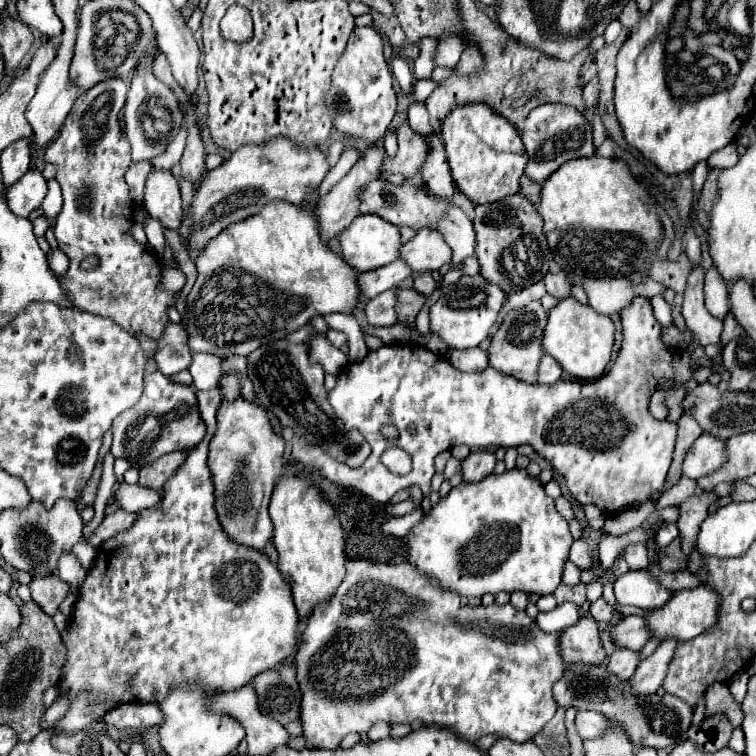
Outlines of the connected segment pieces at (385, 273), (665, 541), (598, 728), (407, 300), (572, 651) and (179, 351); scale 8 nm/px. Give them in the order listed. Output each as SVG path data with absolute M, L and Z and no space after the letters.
M397 259L395 263L389 263L385 267L377 267L373 271L357 273L357 285L359 285L359 297L361 299L373 299L375 295L399 287L399 283L411 275L411 269L405 265L405 261Z
M663 523L661 529L659 529L657 535L655 535L655 541L657 541L659 547L667 547L667 545L669 545L673 539L677 539L677 537L679 537L677 525L675 525L675 523Z
M579 709L575 715L575 727L581 739L595 739L595 735L601 735L601 731L605 729L605 719L601 713L597 711L587 711L587 709Z
M399 289L397 291L397 303L395 303L399 323L413 327L415 317L423 305L425 305L425 297L421 293L417 293L413 289Z
M581 617L575 625L565 627L559 637L559 653L565 665L587 663L587 665L601 665L605 659L597 621L593 617Z
M167 323L161 339L157 341L155 351L155 363L159 371L167 377L173 373L179 373L183 369L189 369L191 365L191 351L187 347L185 329L181 323Z

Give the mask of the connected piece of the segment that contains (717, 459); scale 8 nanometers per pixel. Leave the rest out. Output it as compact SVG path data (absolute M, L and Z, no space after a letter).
M701 433L701 437L691 445L683 461L683 475L691 479L699 479L717 471L725 463L725 441L713 439L709 433Z

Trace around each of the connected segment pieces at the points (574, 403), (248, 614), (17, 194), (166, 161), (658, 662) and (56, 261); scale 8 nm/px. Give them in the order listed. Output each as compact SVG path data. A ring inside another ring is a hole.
M635 297L625 309L621 309L619 315L621 315L621 323L623 323L623 343L621 343L619 355L617 355L615 363L611 365L611 369L609 369L605 375L601 375L599 379L595 379L595 381L559 379L559 381L553 383L553 385L537 385L537 383L535 383L535 385L529 385L529 383L517 381L515 377L501 375L499 371L493 371L493 367L485 369L483 373L463 373L463 371L455 369L447 359L439 357L437 353L427 351L425 347L417 347L417 345L383 345L383 347L377 349L377 351L369 351L369 355L367 355L363 361L351 363L349 369L347 369L347 373L345 373L345 367L341 369L341 373L337 375L337 385L327 393L327 399L329 399L333 411L337 413L337 417L345 423L347 429L357 427L357 429L365 435L365 439L369 441L369 445L371 445L371 449L373 449L371 457L369 457L361 467L351 468L345 462L339 462L332 458L331 455L327 455L327 453L323 452L321 447L307 443L307 439L303 439L301 435L293 435L293 457L295 457L297 461L301 461L303 465L309 465L309 467L319 469L319 471L321 471L327 479L331 479L333 483L337 483L337 485L341 485L341 487L349 487L349 489L351 489L351 487L353 487L353 489L359 489L359 491L361 491L365 497L369 497L371 501L385 505L385 503L389 503L389 499L391 499L397 491L409 489L409 487L413 487L413 485L421 487L423 495L427 497L427 495L431 493L431 477L435 475L435 463L433 463L433 459L435 459L441 451L453 449L455 445L463 445L463 443L469 445L469 447L473 447L473 449L491 447L491 445L497 445L497 447L517 447L517 445L521 445L521 443L527 443L527 445L531 445L543 459L547 459L547 461L551 463L551 467L553 467L559 475L563 475L563 477L567 479L567 487L569 487L571 495L573 495L581 505L595 505L595 507L599 507L605 515L613 515L613 513L619 513L619 511L623 511L623 509L627 509L627 507L641 505L643 501L649 499L651 493L657 493L657 491L663 489L665 477L667 477L667 471L669 471L669 465L671 465L673 449L675 449L677 425L675 425L675 423L669 423L669 421L657 421L657 419L653 419L651 413L649 413L651 395L653 395L657 389L661 389L661 385L663 385L667 379L675 379L675 373L673 373L673 367L671 367L673 349L661 341L661 325L659 325L659 321L657 321L655 315L653 315L653 307L651 307L651 303L649 303L647 297ZM411 423L415 423L417 433L411 433L411 431L407 429ZM385 425L393 425L393 427L399 431L399 437L397 437L397 439L387 439L387 437L383 437L383 435L381 435L381 429L383 429ZM393 445L403 447L405 451L411 453L411 457L413 457L413 469L411 469L411 473L407 473L407 475L395 475L395 473L391 473L391 471L381 463L383 451L385 451L387 447L393 447Z
M213 387L207 391L197 391L197 401L199 401L199 413L201 419L205 419L207 425L207 435L205 439L187 451L185 463L167 479L167 483L163 485L163 493L161 499L155 507L151 509L143 509L137 513L133 525L121 533L117 533L115 537L111 537L109 541L105 541L95 555L95 563L89 571L89 575L85 577L79 593L77 593L77 601L73 603L73 611L69 617L69 625L65 629L65 633L61 635L65 647L67 647L67 659L65 665L61 669L61 677L55 683L59 697L67 699L69 705L81 695L81 693L89 693L89 713L103 719L103 715L121 703L131 703L131 701L139 701L139 703L161 703L165 699L165 695L169 695L173 689L179 687L191 687L197 685L203 691L235 691L237 687L243 687L247 683L253 681L253 677L261 671L269 671L269 667L275 667L281 661L287 661L289 655L295 653L299 637L297 637L297 627L299 627L299 615L291 597L291 585L281 577L279 569L267 559L267 555L263 551L255 551L251 547L245 547L237 541L233 541L221 527L219 519L217 519L217 511L215 511L215 485L213 485L213 475L207 467L207 455L209 455L209 441L215 433L217 427L217 419L215 413L221 405L221 389Z
M29 169L15 185L7 189L9 209L17 217L29 217L33 209L41 205L47 193L47 181L39 169Z
M184 120L177 139L175 139L159 157L153 157L153 159L151 159L151 165L153 165L155 169L171 169L175 163L179 163L181 153L183 153L183 147L185 147L185 139L187 139L186 126L186 121Z
M663 641L653 655L639 661L635 675L629 679L629 689L633 695L655 695L665 679L665 671L669 665L669 659L673 657L673 651L677 647L677 641Z
M59 248L51 249L47 254L47 262L50 269L57 277L62 276L69 266L68 257Z

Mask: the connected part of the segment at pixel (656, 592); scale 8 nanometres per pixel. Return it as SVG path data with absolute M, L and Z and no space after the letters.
M647 569L627 571L613 583L613 589L617 603L633 605L643 611L661 607L661 603L665 603L671 595L671 591L667 591L657 579L653 579Z

